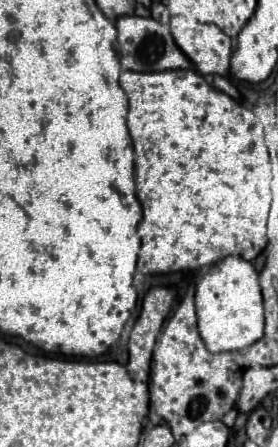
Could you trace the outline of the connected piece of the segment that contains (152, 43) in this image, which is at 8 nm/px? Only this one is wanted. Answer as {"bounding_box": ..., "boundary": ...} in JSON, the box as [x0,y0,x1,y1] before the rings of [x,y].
{"bounding_box":[115,16,191,72],"boundary":[[[121,16],[115,20],[119,32],[119,54],[121,66],[125,70],[137,72],[161,72],[161,70],[177,70],[177,68],[191,68],[191,62],[185,54],[175,46],[169,28],[153,18],[141,16]]]}

